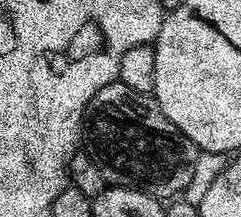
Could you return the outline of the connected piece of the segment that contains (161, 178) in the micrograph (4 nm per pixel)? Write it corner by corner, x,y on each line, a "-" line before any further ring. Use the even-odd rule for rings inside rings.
119,81
98,89
98,93
94,93
94,97
88,102
82,124
82,147
92,158
94,165
102,169
105,184
129,187
161,201
171,200
187,189
191,178
194,177
195,163
201,153
194,141
190,141
190,137
182,134
170,121
170,117
162,113
155,94
137,93
130,89
130,85

